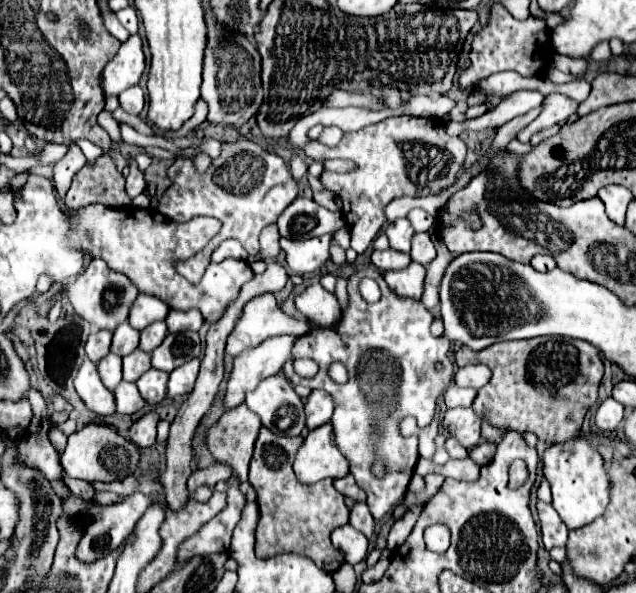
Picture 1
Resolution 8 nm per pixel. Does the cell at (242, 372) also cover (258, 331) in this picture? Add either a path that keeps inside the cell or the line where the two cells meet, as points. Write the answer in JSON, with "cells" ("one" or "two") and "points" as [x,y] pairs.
{"cells":"two","points":[[234,357],[244,353],[245,350],[256,348],[261,342],[272,337],[298,336]]}

